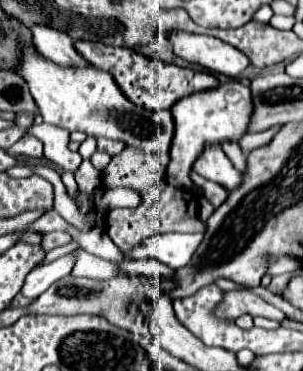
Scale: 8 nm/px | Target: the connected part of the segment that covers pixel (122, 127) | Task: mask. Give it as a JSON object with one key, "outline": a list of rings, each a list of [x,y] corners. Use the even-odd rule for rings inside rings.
{"outline":[[[24,47],[22,63],[16,71],[30,87],[30,93],[46,123],[62,127],[66,131],[82,131],[90,137],[108,137],[126,143],[128,147],[142,149],[146,153],[170,153],[170,141],[174,137],[174,121],[170,111],[148,111],[126,99],[114,79],[96,69],[68,69],[60,67],[36,53],[32,47]]]}

